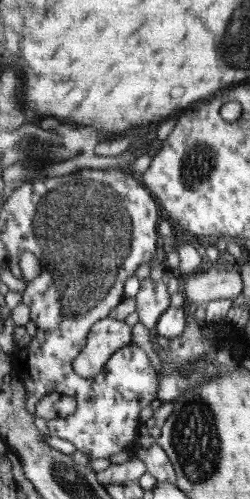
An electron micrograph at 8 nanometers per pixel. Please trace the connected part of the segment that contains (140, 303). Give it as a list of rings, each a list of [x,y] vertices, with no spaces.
[[[151,277],[140,280],[139,291],[136,294],[136,314],[149,332],[155,332],[157,322],[166,308],[171,306],[167,285],[162,280],[155,282]]]

